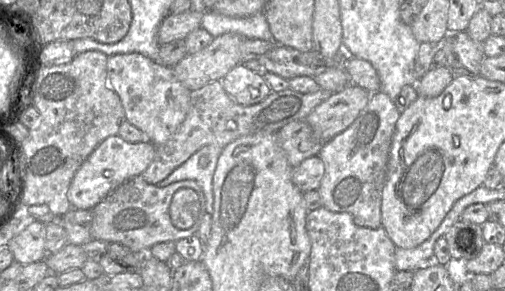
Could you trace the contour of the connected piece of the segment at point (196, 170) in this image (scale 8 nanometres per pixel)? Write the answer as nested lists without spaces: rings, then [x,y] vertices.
[[[214,144],[203,146],[157,185],[165,187],[180,180],[194,180],[203,190],[206,199],[206,212],[212,215],[213,175],[222,149],[221,146]]]

